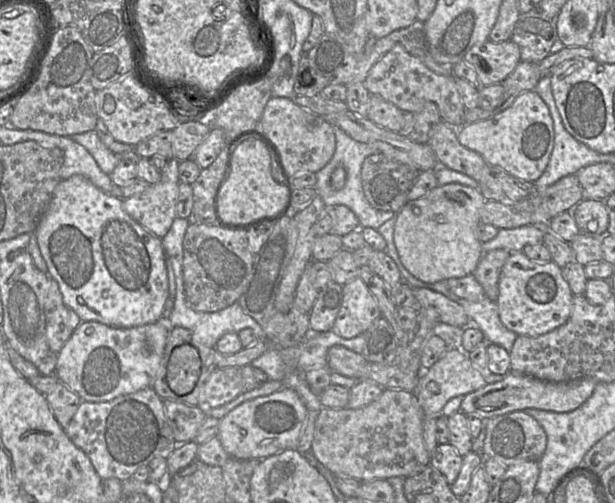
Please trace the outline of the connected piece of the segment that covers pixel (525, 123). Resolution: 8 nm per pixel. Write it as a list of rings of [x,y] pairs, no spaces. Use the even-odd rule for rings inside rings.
[[[528,91],[494,117],[461,125],[457,138],[463,146],[479,153],[490,166],[534,183],[549,163],[554,147],[554,126],[547,104],[535,91]]]

